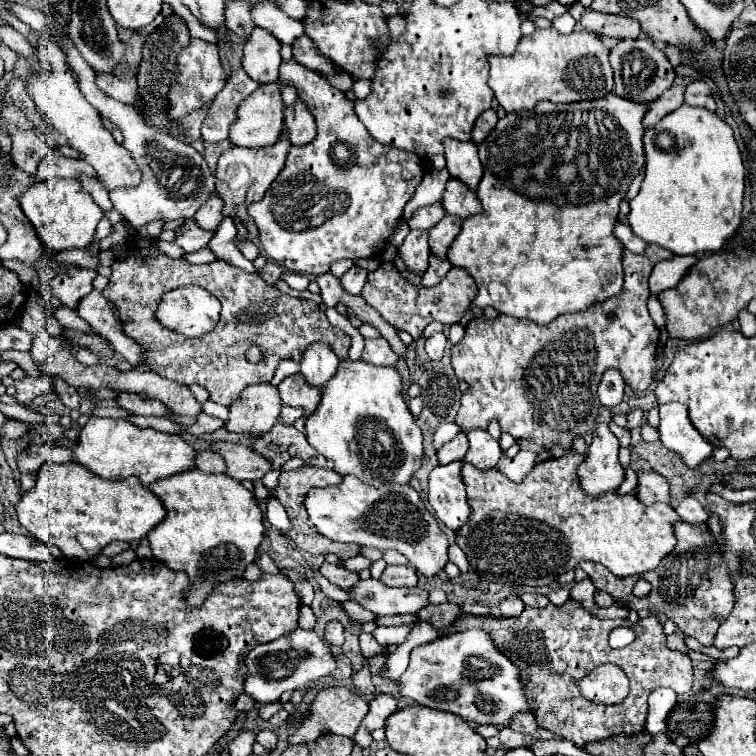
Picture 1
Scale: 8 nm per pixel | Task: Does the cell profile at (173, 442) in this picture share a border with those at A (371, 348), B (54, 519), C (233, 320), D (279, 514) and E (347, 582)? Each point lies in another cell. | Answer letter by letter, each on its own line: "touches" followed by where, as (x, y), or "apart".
A: apart
B: touches (107, 478)
C: apart
D: apart
E: apart

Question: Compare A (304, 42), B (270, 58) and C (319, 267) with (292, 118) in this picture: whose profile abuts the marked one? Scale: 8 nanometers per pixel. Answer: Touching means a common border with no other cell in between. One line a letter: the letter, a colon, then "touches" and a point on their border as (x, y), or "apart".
A: apart
B: apart
C: touches (315, 123)

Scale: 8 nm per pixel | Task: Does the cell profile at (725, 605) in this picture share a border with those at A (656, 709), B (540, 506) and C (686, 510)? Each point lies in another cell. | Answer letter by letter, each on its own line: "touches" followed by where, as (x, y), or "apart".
A: apart
B: touches (607, 569)
C: touches (692, 523)

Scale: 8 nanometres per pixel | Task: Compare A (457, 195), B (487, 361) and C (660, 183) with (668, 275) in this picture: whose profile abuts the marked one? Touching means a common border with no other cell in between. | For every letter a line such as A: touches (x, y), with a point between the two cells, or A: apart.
A: apart
B: touches (651, 272)
C: touches (686, 255)

